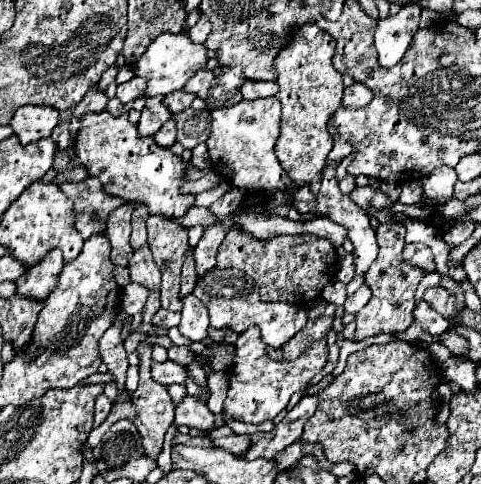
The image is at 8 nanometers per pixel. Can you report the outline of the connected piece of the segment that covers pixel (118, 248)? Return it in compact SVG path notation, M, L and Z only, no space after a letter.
M123 203L107 217L107 229L105 235L111 243L111 261L113 265L127 265L134 250L130 244L132 231L131 220L133 209L137 203Z

